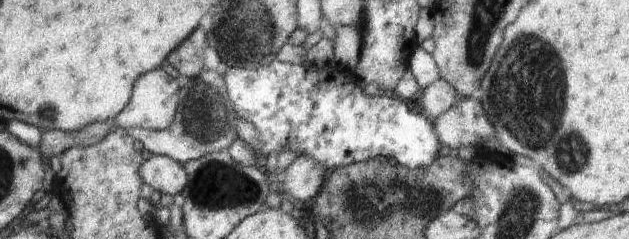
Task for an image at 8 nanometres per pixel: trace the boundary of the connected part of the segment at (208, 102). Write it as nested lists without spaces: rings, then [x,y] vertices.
[[[204,69],[194,79],[183,78],[179,87],[180,101],[178,101],[177,112],[172,120],[171,127],[163,130],[133,127],[127,130],[128,135],[132,137],[133,141],[140,141],[144,149],[148,149],[150,153],[171,157],[174,161],[183,165],[188,161],[206,156],[208,153],[224,151],[238,138],[235,127],[238,117],[228,100],[225,82],[222,78],[223,76],[218,71],[208,71],[207,69]]]

